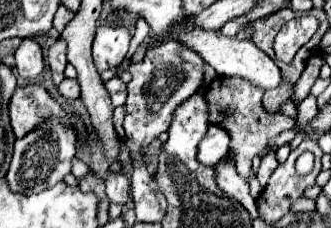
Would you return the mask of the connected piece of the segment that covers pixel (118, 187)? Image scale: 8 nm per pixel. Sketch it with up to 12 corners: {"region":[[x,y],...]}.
{"region":[[109,173],[107,197],[111,203],[129,203],[129,179]]}

